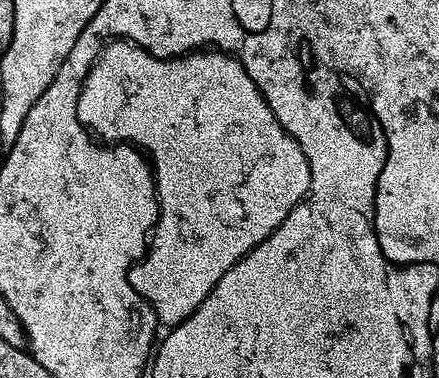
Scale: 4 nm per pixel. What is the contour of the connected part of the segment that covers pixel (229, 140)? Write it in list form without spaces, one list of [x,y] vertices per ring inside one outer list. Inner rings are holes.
[[[113,40],[104,47],[93,69],[91,80],[88,80],[86,89],[82,91],[83,98],[80,100],[79,116],[87,121],[88,127],[92,127],[95,132],[100,132],[102,136],[116,137],[123,141],[137,140],[140,145],[146,145],[151,149],[158,167],[155,180],[157,192],[161,197],[161,222],[157,222],[154,232],[149,237],[149,247],[144,251],[142,257],[131,265],[128,280],[137,295],[142,296],[150,304],[158,323],[174,326],[187,316],[192,316],[203,305],[209,293],[215,289],[219,279],[225,273],[230,272],[231,267],[242,256],[249,254],[249,250],[253,250],[261,242],[268,240],[273,234],[273,230],[277,230],[277,226],[281,226],[281,222],[285,222],[287,215],[298,204],[303,203],[303,199],[310,192],[312,185],[309,162],[305,158],[301,146],[277,122],[273,110],[265,102],[259,87],[249,78],[243,64],[231,53],[218,50],[196,50],[186,56],[161,60],[143,48],[133,45],[130,41]]]

